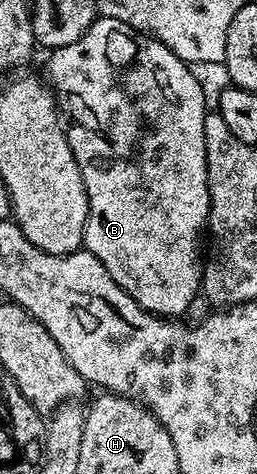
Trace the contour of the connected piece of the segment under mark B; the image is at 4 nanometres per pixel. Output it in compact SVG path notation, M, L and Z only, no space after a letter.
M97 16L82 36L48 56L47 84L66 122L70 151L82 171L88 196L83 248L93 253L118 283L146 311L183 318L202 289L200 232L208 224L210 191L204 115L206 106L189 66L161 41L131 29L113 17Z

